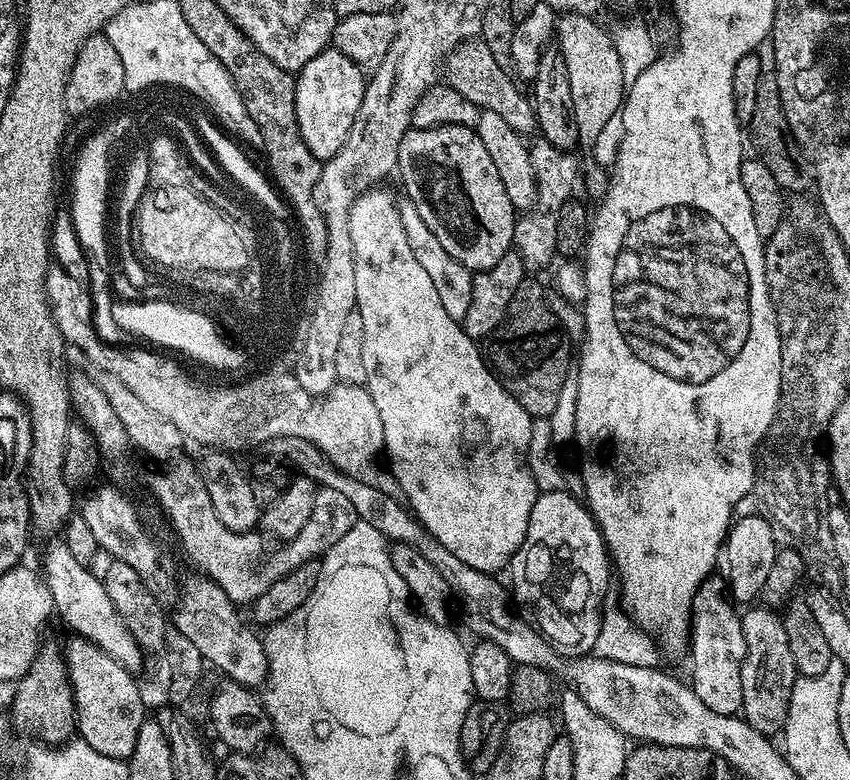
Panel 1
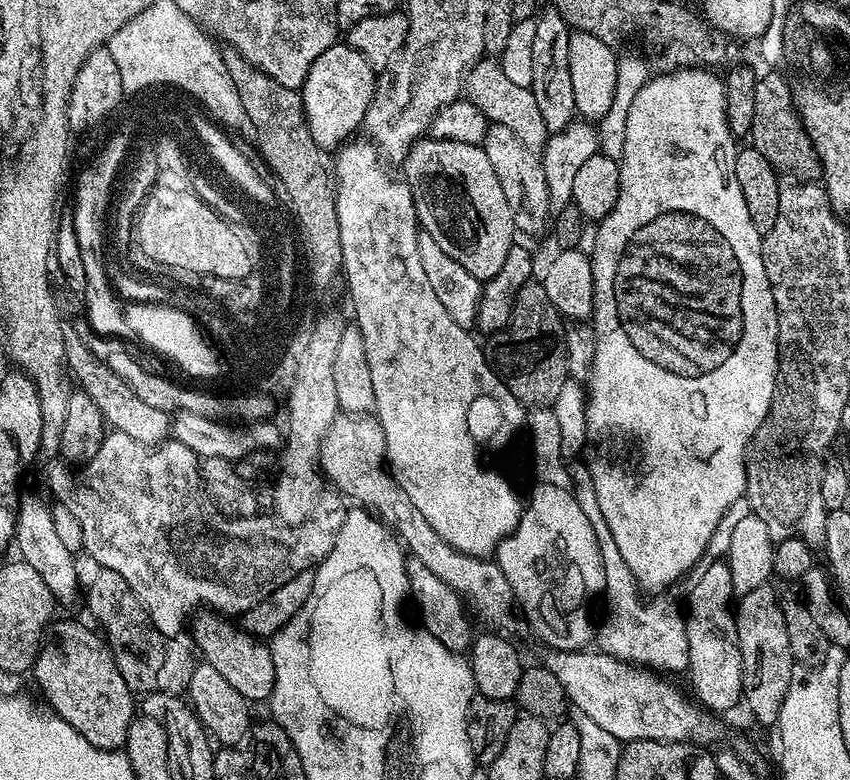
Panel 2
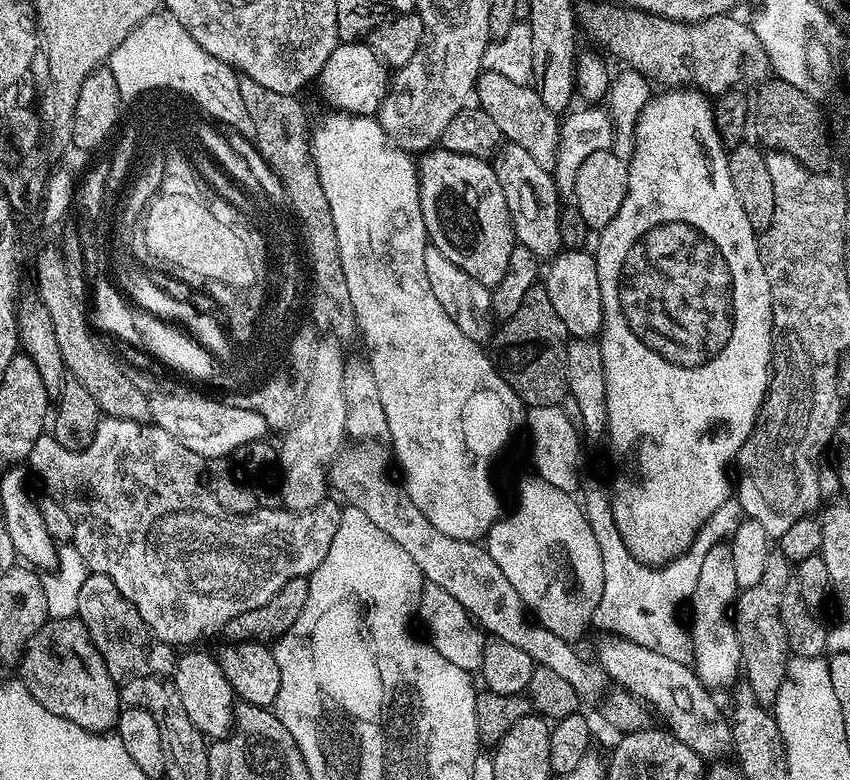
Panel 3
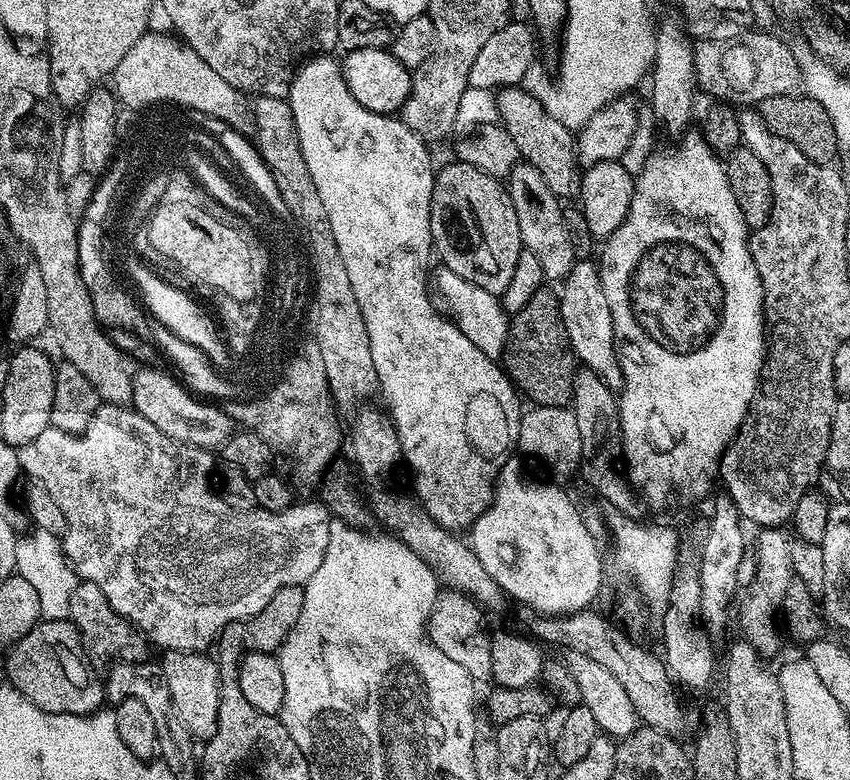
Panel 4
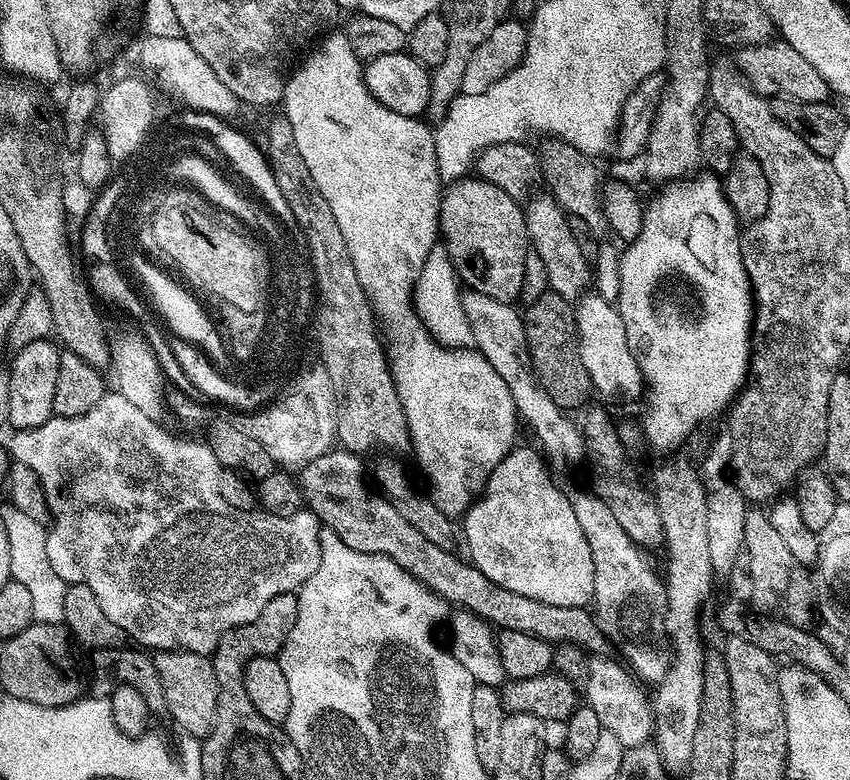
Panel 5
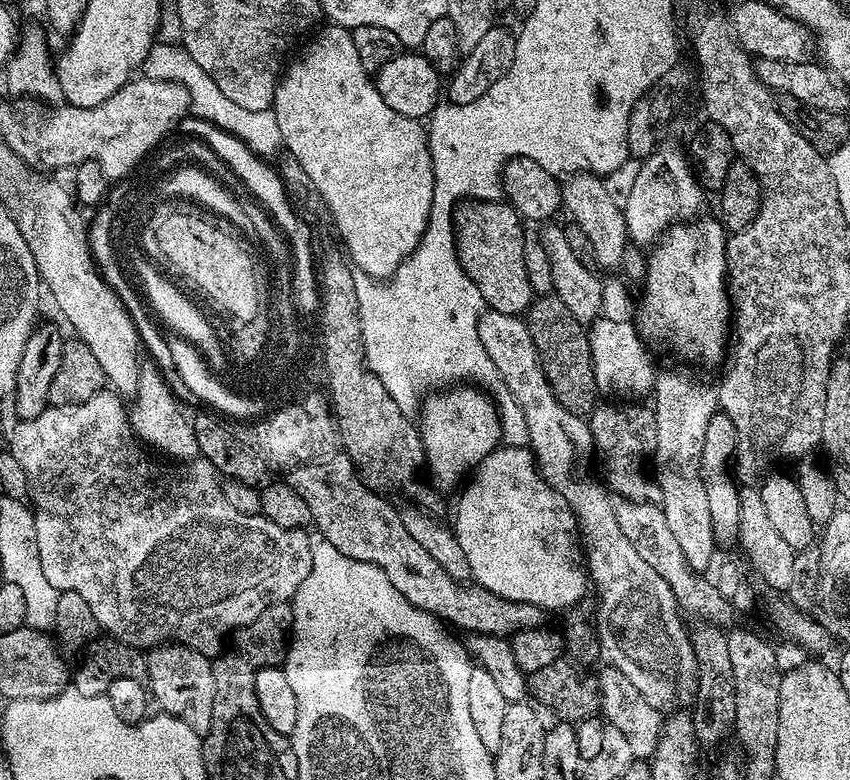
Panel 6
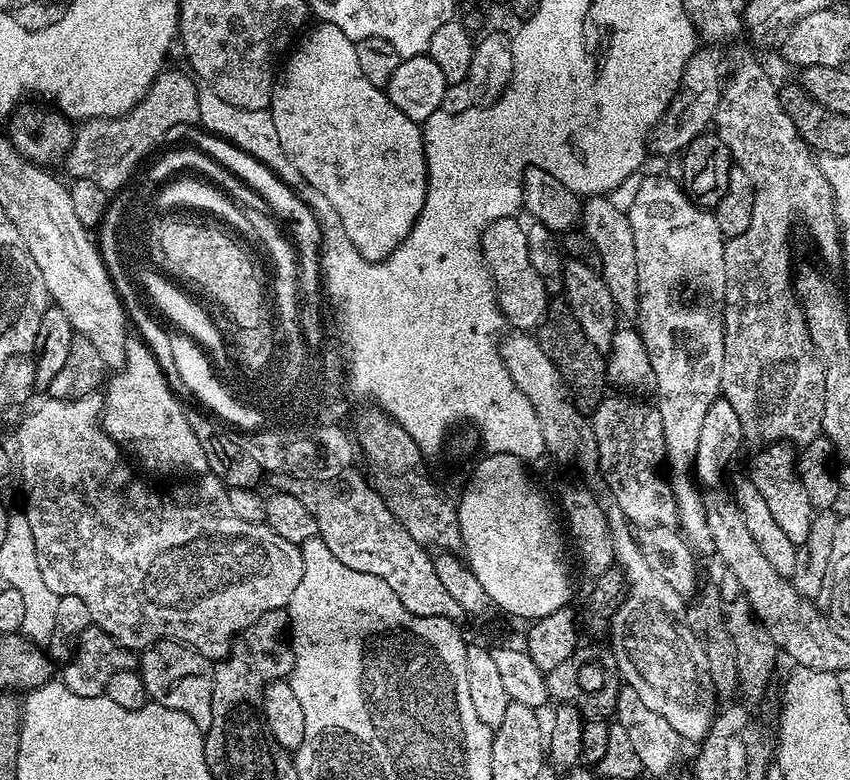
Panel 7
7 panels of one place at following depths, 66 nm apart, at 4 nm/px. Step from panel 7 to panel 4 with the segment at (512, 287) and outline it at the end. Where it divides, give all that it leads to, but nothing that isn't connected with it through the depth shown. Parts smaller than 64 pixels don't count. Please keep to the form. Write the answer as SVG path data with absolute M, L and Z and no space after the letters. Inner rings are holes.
M451 163L436 172L434 192L430 198L430 234L435 255L438 260L440 256L439 263L454 270L458 278L466 278L466 282L474 282L474 286L482 286L482 290L501 296L506 286L510 286L518 254L522 251L514 202L510 202L505 185L490 174L482 174L482 170L469 164Z

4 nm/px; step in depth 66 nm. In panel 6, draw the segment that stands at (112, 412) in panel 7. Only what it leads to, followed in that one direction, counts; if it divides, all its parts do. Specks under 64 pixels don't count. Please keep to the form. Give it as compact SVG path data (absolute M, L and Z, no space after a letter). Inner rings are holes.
M141 367L138 390L132 401L134 401L130 404L132 431L149 449L157 448L152 450L159 453L161 457L171 458L176 462L187 462L200 456L198 442L194 438L192 420L184 417L181 401L168 388L157 367Z

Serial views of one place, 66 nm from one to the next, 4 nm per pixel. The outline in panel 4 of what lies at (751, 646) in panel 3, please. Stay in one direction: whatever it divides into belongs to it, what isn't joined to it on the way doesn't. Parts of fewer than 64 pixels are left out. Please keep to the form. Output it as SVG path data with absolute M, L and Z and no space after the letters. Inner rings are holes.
M783 527L779 528L760 528L756 536L756 549L754 555L756 557L756 573L754 578L747 584L748 592L739 597L738 608L740 604L740 633L739 635L750 645L754 646L754 650L759 656L771 658L780 652L780 632L778 627L778 613L781 611L784 595L786 594L786 586L790 586L793 580L792 563L790 562L790 536L784 533Z

